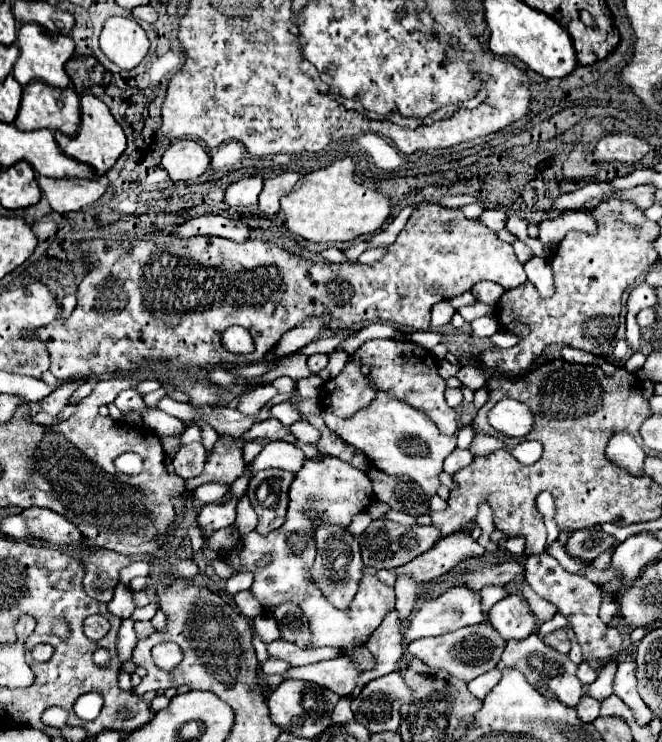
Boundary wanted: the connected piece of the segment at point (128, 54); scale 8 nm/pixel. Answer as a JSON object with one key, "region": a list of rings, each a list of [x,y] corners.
{"region":[[[110,17],[100,33],[102,53],[120,69],[134,69],[148,53],[146,31],[126,17]]]}

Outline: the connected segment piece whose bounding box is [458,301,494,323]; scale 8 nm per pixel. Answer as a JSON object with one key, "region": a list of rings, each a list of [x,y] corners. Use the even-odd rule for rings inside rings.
{"region":[[[476,301],[474,305],[468,305],[468,307],[460,307],[458,309],[458,313],[464,317],[464,321],[472,321],[472,319],[476,319],[476,317],[482,317],[482,315],[486,315],[486,313],[492,313],[494,311],[494,305],[484,305],[484,303],[480,303],[480,301]]]}

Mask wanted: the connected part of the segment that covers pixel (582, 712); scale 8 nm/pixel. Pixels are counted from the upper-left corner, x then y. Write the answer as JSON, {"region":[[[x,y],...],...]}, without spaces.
{"region":[[[584,695],[584,697],[580,699],[580,703],[576,705],[576,711],[578,711],[578,715],[580,715],[580,719],[582,719],[582,721],[592,723],[592,721],[598,717],[600,701],[596,701],[596,699],[592,699],[592,697]]]}

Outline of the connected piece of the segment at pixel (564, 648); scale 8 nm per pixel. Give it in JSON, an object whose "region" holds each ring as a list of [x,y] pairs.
{"region":[[[556,629],[556,631],[548,633],[542,641],[558,653],[568,653],[570,651],[570,639],[566,635],[566,629]]]}

